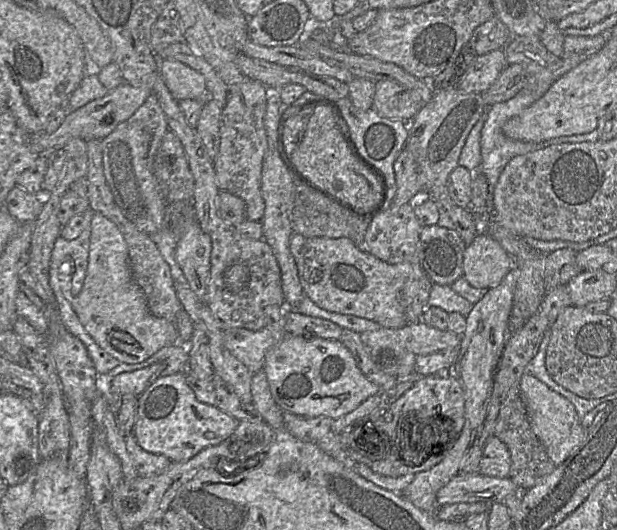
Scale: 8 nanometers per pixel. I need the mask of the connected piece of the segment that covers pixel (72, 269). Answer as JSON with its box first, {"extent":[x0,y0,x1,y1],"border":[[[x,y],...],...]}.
{"extent":[49,207,120,374],"border":[[[90,207],[82,213],[83,230],[79,237],[74,240],[66,240],[59,236],[56,239],[50,260],[49,283],[56,298],[56,311],[59,320],[69,333],[77,337],[85,345],[97,373],[107,374],[120,362],[96,343],[82,326],[72,307],[72,301],[81,292],[86,277],[91,235],[91,220],[94,213],[95,212]]]}

